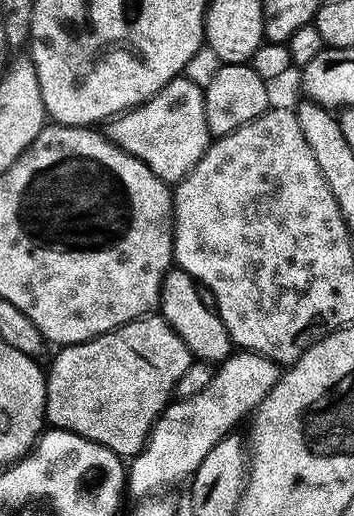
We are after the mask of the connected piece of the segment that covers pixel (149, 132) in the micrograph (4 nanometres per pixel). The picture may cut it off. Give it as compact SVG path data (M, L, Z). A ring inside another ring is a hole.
M173 78L143 104L116 115L108 123L107 137L123 148L123 152L135 156L135 160L143 160L143 164L147 164L159 180L179 183L189 175L191 168L195 168L195 164L199 164L211 141L207 128L205 91L189 78Z

